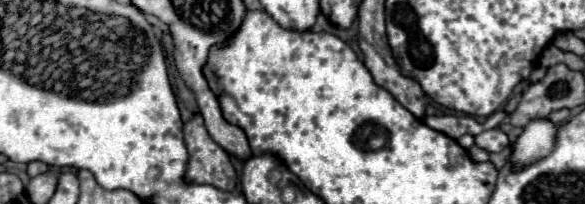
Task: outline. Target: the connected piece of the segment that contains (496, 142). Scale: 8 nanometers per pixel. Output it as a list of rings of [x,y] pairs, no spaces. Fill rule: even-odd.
[[[493,128],[493,130],[483,130],[479,136],[475,136],[475,144],[487,152],[501,152],[503,148],[509,146],[509,138],[499,128]]]

